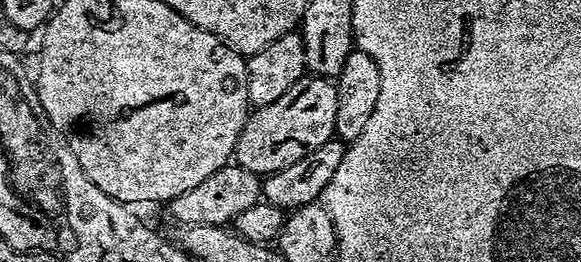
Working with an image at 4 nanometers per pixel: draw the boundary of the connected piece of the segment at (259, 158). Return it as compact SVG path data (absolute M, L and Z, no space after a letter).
M305 75L281 95L261 109L253 108L248 122L238 135L234 154L235 164L257 175L267 175L290 163L298 163L322 143L333 140L338 115L338 95L335 84L329 78Z

